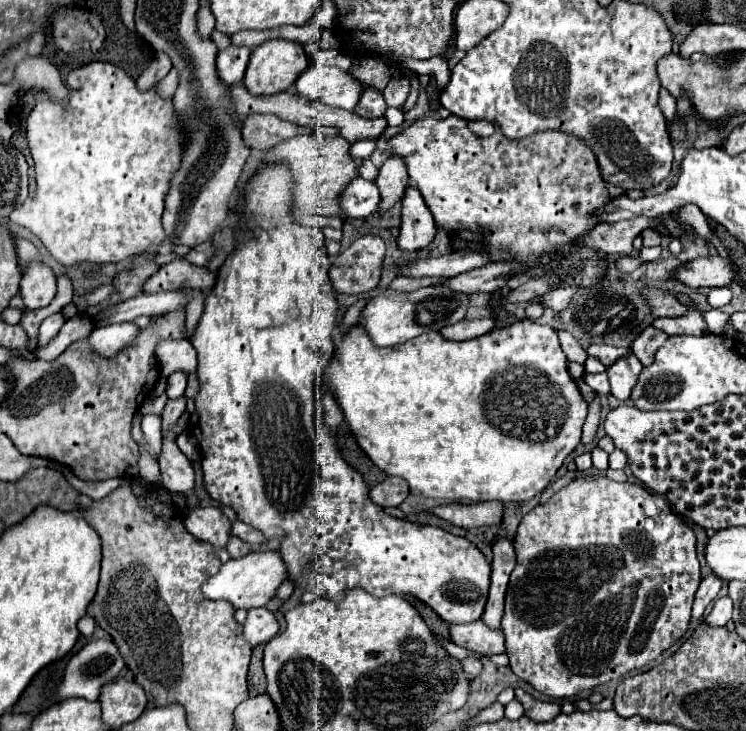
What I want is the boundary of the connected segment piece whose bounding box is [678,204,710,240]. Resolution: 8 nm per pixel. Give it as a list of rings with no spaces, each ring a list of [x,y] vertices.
[[[686,204],[686,206],[680,210],[678,218],[680,218],[682,222],[690,224],[704,240],[708,240],[708,236],[710,236],[710,226],[708,226],[708,222],[706,222],[706,216],[702,214],[702,210],[698,210],[696,204]]]

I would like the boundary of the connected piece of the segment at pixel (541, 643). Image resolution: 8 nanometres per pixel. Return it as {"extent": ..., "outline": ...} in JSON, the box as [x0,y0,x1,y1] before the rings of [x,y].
{"extent":[502,474,702,698],"outline":[[[604,474],[582,476],[576,478],[578,482],[570,482],[566,488],[558,490],[548,502],[538,504],[530,510],[514,536],[514,550],[516,550],[516,568],[510,574],[510,584],[506,592],[506,610],[502,616],[502,632],[506,636],[506,654],[510,658],[510,668],[518,678],[528,682],[538,692],[550,698],[570,698],[582,690],[594,688],[598,684],[618,680],[626,676],[630,670],[644,668],[648,662],[662,656],[674,642],[678,642],[690,624],[690,610],[694,602],[694,594],[702,580],[700,576],[700,562],[696,556],[696,536],[694,530],[674,514],[668,500],[660,494],[652,494],[640,484],[630,482],[614,482]]]}

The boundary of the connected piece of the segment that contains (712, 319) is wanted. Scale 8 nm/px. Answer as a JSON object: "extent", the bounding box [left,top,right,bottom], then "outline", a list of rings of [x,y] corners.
{"extent":[704,310,730,334],"outline":[[[708,310],[708,312],[704,312],[704,320],[706,320],[708,330],[712,334],[724,334],[730,316],[726,312],[722,312],[722,310]]]}

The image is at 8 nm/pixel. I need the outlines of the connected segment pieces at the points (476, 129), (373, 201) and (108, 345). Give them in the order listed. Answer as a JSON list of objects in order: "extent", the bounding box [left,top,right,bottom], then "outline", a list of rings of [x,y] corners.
[{"extent":[468,120,494,136],"outline":[[[486,120],[468,122],[468,128],[470,128],[476,136],[490,136],[490,134],[494,132],[494,126],[492,126],[492,124],[486,124]]]},{"extent":[340,178,380,220],"outline":[[[364,178],[352,180],[352,184],[348,184],[344,194],[340,196],[340,206],[346,212],[348,220],[374,214],[380,206],[380,190],[376,182]]]},{"extent":[88,322,138,358],"outline":[[[126,322],[126,324],[110,324],[104,328],[96,328],[88,336],[88,340],[92,348],[100,352],[100,356],[112,358],[120,348],[128,346],[136,338],[136,334],[138,326],[134,322]]]}]

